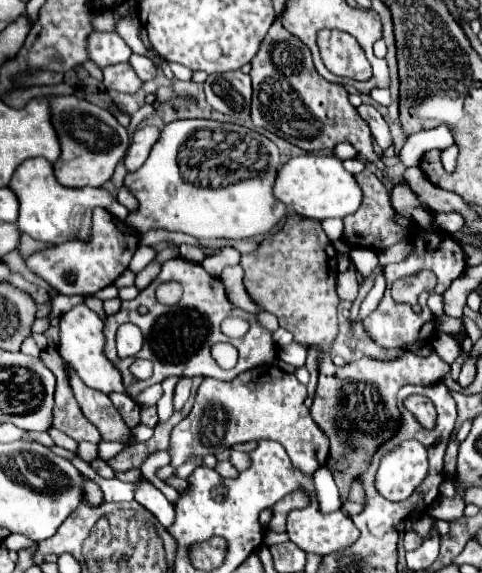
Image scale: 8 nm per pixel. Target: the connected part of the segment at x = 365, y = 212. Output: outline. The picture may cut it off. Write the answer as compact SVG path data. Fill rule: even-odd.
M368 169L358 173L356 181L362 187L364 199L362 199L362 205L360 205L360 209L356 213L344 217L344 239L350 245L368 247L368 249L374 249L374 251L380 251L380 249L390 247L390 245L394 245L398 241L404 241L404 229L400 225L396 225L394 219L392 219L394 209L392 209L392 203L390 203L390 193L382 185L382 181Z

